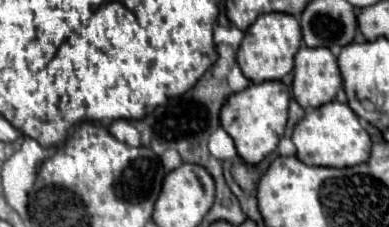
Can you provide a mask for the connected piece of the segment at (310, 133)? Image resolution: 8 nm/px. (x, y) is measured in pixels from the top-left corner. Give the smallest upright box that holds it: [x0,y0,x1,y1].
[291,100,371,168]

